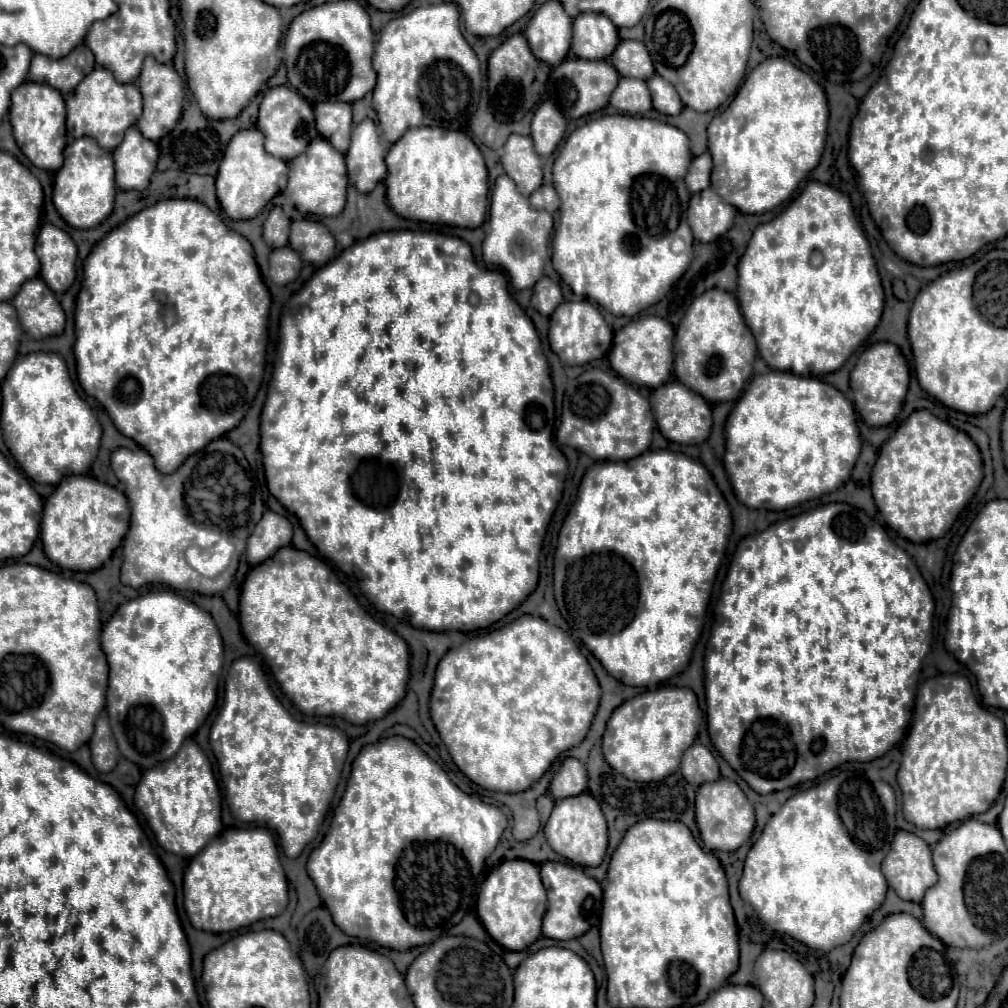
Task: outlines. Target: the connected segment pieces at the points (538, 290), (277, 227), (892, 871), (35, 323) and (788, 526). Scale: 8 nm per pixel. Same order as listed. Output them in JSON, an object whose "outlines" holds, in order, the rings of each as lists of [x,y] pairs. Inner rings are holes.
{"outlines":[[[[542,277],[536,285],[534,285],[534,293],[532,293],[532,307],[540,313],[540,315],[552,315],[554,309],[562,303],[562,291],[560,285],[554,283],[550,277]]],[[[274,207],[264,221],[264,241],[270,249],[280,249],[288,245],[288,231],[290,231],[290,219],[284,215],[280,207]]],[[[898,831],[894,835],[892,847],[882,861],[882,873],[888,881],[888,885],[896,891],[896,895],[900,899],[914,901],[914,903],[920,903],[926,889],[936,883],[936,871],[934,871],[934,865],[932,865],[930,847],[926,845],[924,839],[920,839],[914,833],[908,833],[908,831]]],[[[42,277],[26,281],[20,293],[14,297],[12,305],[18,311],[22,329],[34,337],[42,339],[48,335],[58,335],[64,329],[64,311]]],[[[828,503],[810,513],[770,525],[752,539],[744,539],[732,560],[715,609],[712,633],[705,653],[706,719],[712,745],[730,767],[760,795],[794,787],[828,773],[846,761],[874,761],[904,739],[913,717],[922,659],[930,651],[934,601],[916,563],[862,509],[846,503]]]]}

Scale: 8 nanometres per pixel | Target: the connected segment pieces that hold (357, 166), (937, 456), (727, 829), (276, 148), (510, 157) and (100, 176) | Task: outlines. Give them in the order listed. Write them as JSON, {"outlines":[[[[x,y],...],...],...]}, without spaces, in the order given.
{"outlines":[[[[364,119],[352,129],[352,143],[346,153],[348,179],[360,193],[370,193],[386,177],[386,149],[372,119]]],[[[914,411],[882,445],[872,469],[872,495],[886,525],[912,543],[944,537],[982,481],[976,443],[930,411]]],[[[718,779],[714,783],[704,783],[698,793],[696,793],[696,823],[700,829],[702,843],[708,849],[714,851],[736,851],[740,845],[744,845],[756,825],[754,817],[754,807],[746,799],[744,791],[728,781],[728,779]]],[[[280,85],[270,89],[262,103],[260,103],[260,117],[258,117],[258,125],[256,125],[262,133],[264,133],[264,147],[270,155],[284,159],[284,161],[292,161],[296,155],[300,155],[306,145],[314,139],[318,139],[318,131],[314,125],[314,111],[312,105],[294,89]]],[[[510,135],[506,145],[500,149],[502,167],[508,177],[516,181],[516,187],[526,197],[532,195],[542,185],[540,157],[534,151],[532,139],[524,135]]],[[[82,137],[64,149],[64,165],[54,181],[54,205],[62,219],[76,229],[92,229],[100,225],[114,209],[116,181],[112,153],[100,149],[92,137]]]]}

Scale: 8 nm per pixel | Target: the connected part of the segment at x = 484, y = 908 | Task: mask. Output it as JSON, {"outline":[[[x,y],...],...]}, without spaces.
{"outline":[[[524,859],[502,861],[486,877],[480,895],[478,895],[478,917],[492,939],[504,945],[510,951],[524,951],[540,937],[542,917],[546,913],[546,893],[540,881],[538,867]]]}

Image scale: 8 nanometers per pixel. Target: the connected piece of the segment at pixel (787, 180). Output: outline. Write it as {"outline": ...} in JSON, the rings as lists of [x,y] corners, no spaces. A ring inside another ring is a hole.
{"outline":[[[770,57],[770,59],[764,59],[762,63],[758,63],[746,77],[744,85],[740,87],[740,91],[736,93],[734,101],[728,105],[728,109],[720,115],[716,115],[712,119],[712,123],[708,125],[708,151],[714,159],[714,169],[712,169],[712,189],[716,189],[716,193],[720,193],[722,201],[724,203],[730,203],[734,205],[738,211],[742,213],[766,213],[774,207],[778,207],[780,203],[784,203],[792,193],[794,189],[798,187],[798,183],[820,163],[820,157],[822,157],[822,151],[824,151],[824,141],[826,141],[826,127],[828,127],[828,103],[826,103],[826,93],[824,89],[802,69],[798,69],[796,65],[792,65],[788,59],[784,57]]]}

